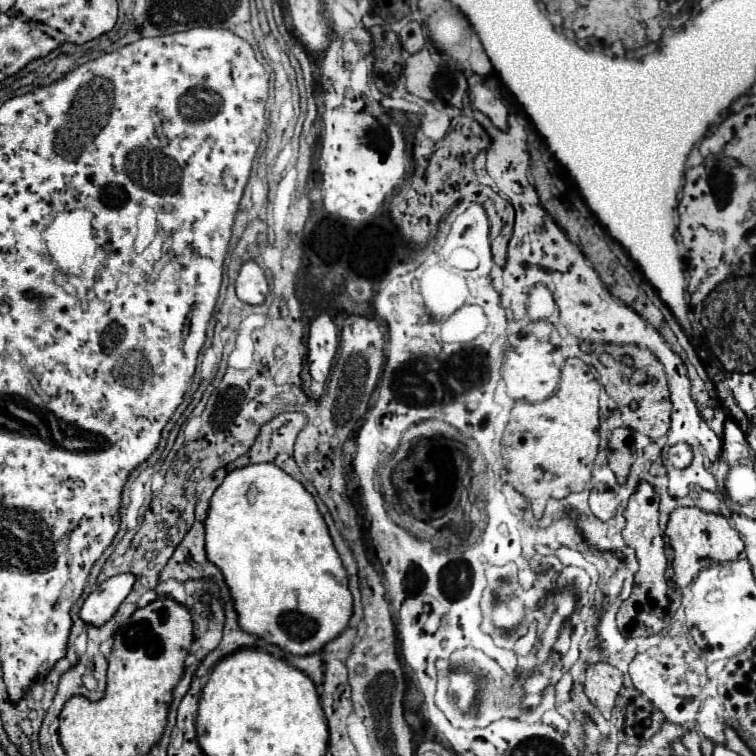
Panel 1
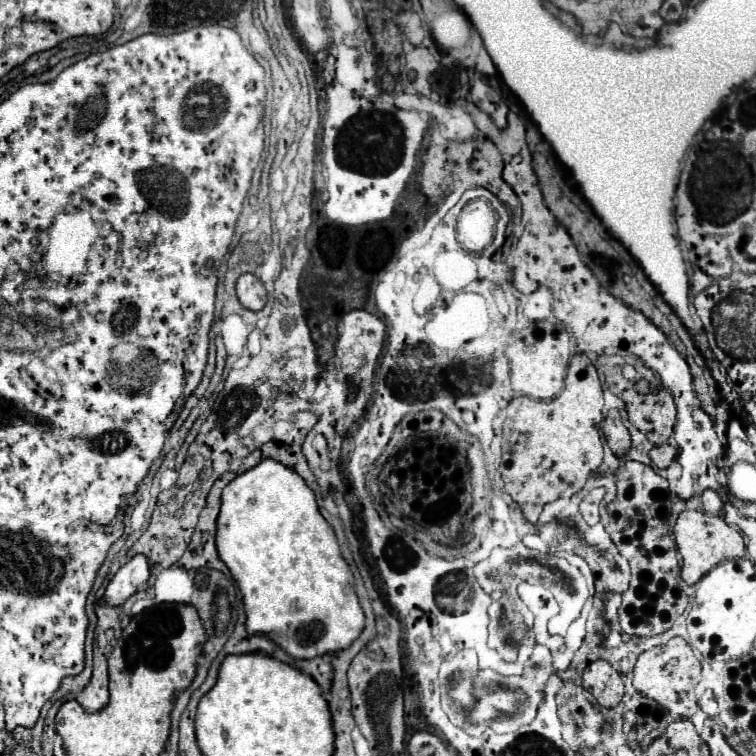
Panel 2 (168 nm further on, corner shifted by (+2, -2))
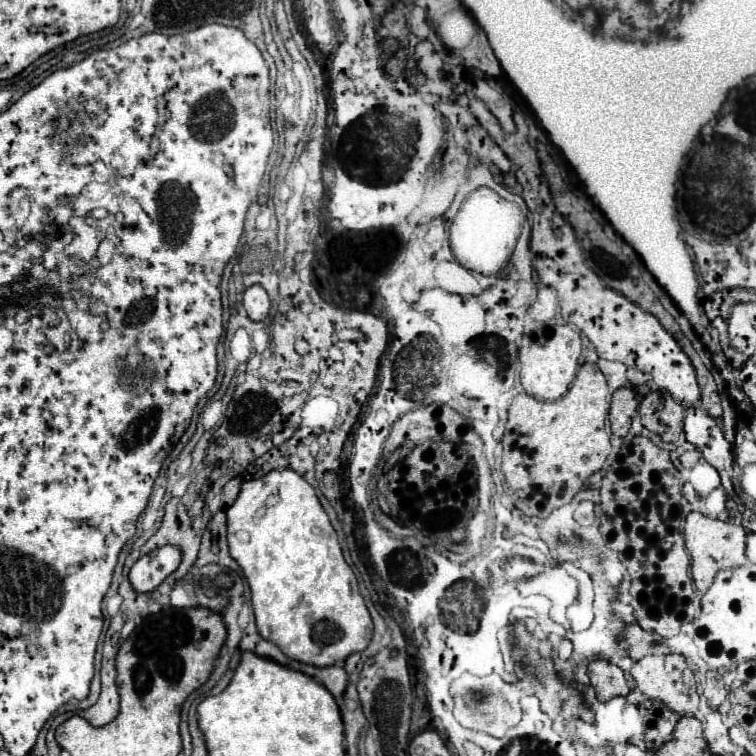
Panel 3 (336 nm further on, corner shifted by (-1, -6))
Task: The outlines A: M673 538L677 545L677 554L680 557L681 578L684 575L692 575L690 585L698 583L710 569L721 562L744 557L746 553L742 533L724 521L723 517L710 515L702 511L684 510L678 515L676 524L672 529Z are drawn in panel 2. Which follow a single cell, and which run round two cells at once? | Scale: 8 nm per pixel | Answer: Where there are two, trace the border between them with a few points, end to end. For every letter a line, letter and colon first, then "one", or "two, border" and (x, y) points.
A: one

